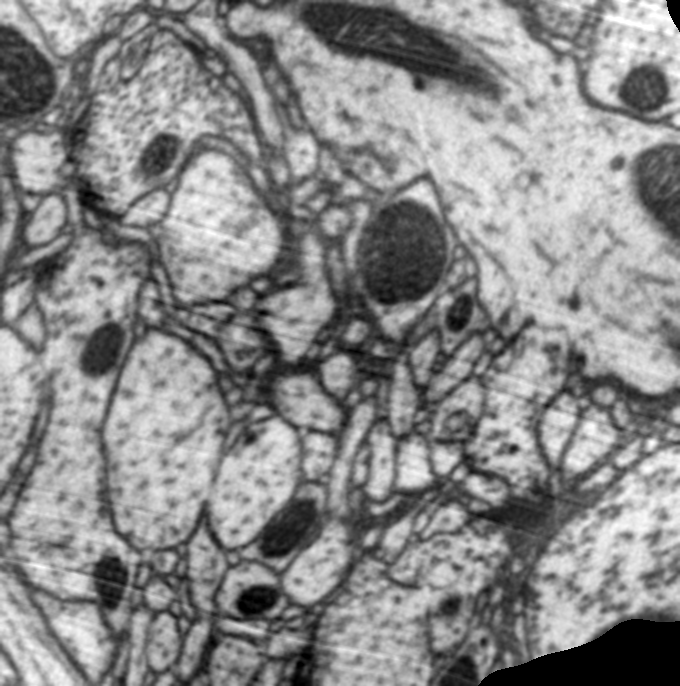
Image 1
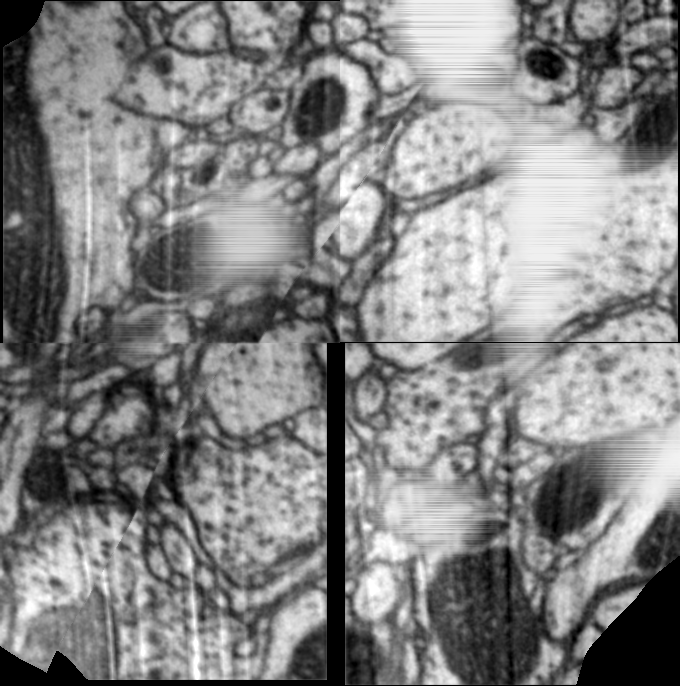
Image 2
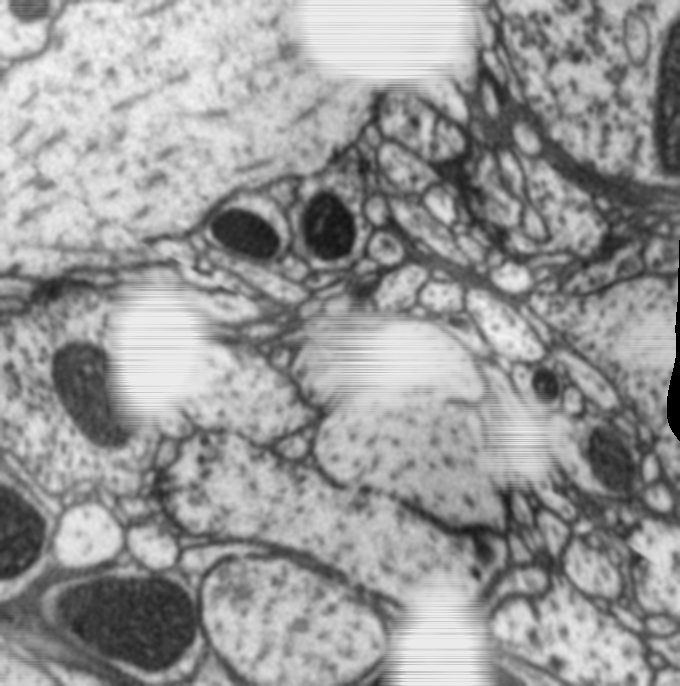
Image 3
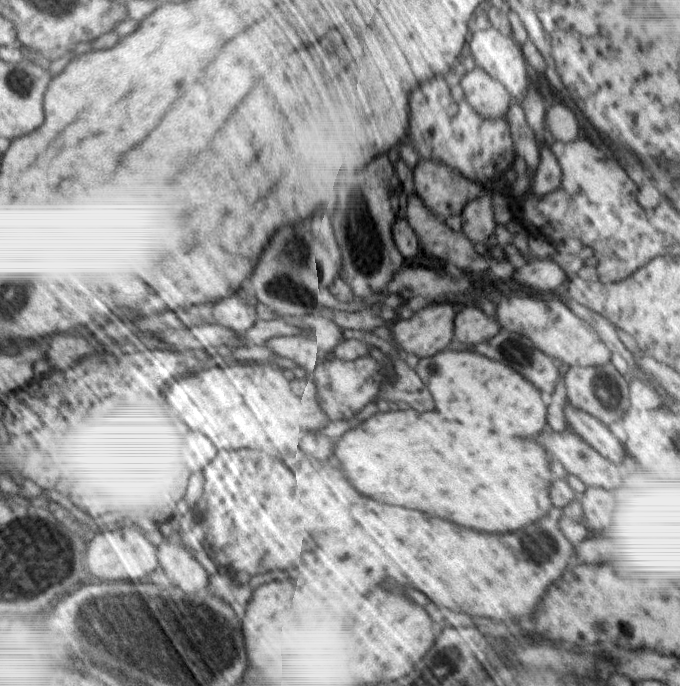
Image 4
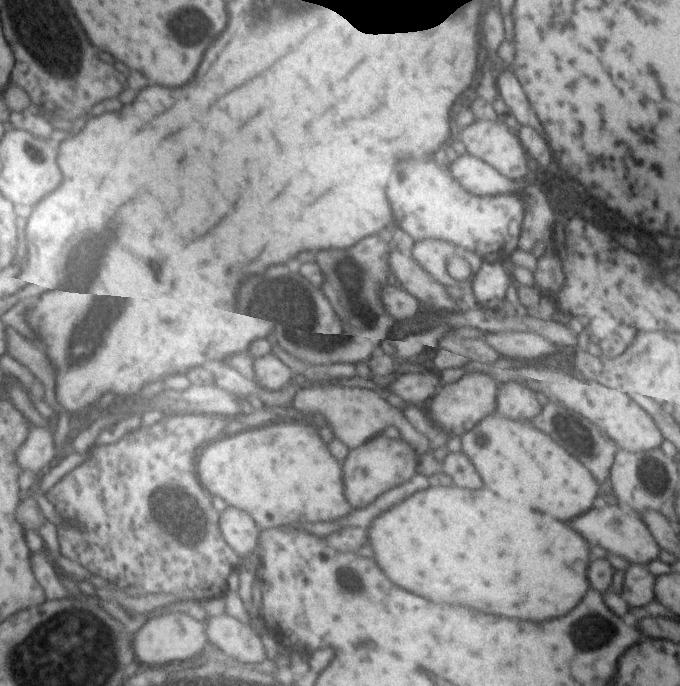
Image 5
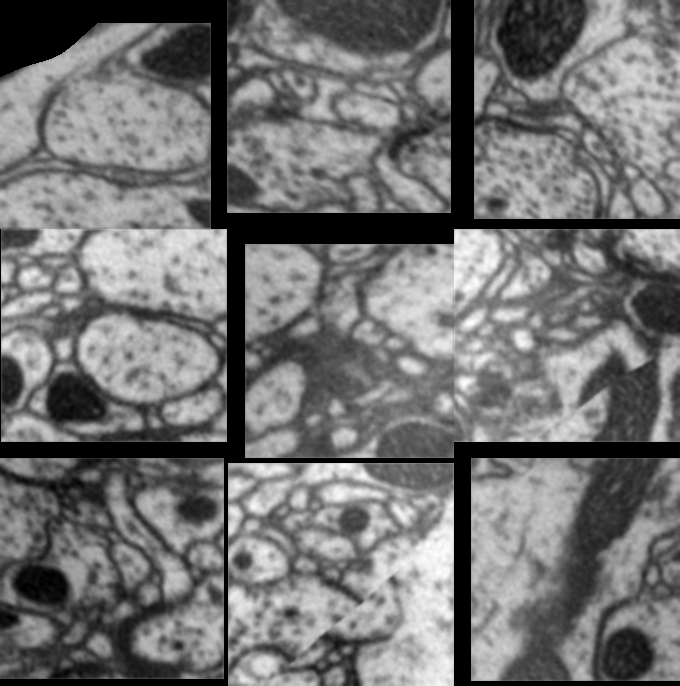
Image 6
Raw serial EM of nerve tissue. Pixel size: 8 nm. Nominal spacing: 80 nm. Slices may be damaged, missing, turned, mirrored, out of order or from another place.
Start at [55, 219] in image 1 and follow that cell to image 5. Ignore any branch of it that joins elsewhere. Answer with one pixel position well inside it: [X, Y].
[235, 641]

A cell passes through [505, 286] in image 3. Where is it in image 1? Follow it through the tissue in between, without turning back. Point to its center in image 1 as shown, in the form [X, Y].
[378, 487]

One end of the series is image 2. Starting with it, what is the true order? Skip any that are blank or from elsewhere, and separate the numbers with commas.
2, 6, 1, 5, 4, 3

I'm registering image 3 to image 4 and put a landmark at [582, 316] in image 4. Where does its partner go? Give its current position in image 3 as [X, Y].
[536, 316]

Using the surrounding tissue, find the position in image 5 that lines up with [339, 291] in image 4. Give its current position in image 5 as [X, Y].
[372, 362]

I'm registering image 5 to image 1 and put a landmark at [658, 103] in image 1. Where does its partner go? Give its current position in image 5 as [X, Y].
[202, 9]

